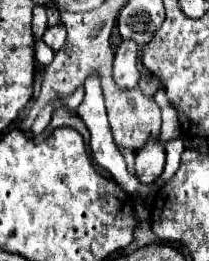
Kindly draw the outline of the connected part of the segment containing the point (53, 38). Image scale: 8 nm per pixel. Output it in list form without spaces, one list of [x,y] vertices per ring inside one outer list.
[[[61,23],[55,25],[55,27],[49,27],[49,29],[45,31],[45,35],[43,35],[43,41],[45,41],[45,45],[51,47],[53,51],[59,51],[59,49],[63,47],[63,43],[65,43],[65,29],[61,27]]]

